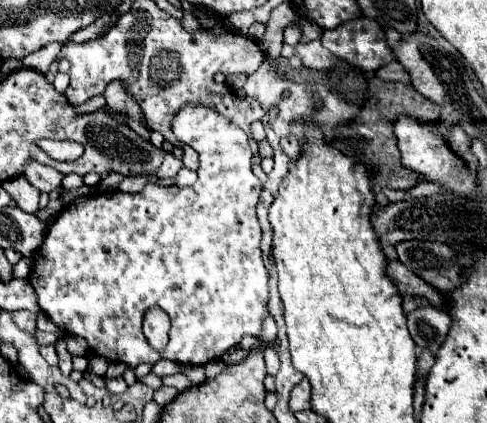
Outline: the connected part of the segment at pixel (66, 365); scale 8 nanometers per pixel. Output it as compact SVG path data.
M63 338L55 344L55 348L58 356L58 367L62 374L68 377L70 376L73 369L72 356L68 352L66 343Z

